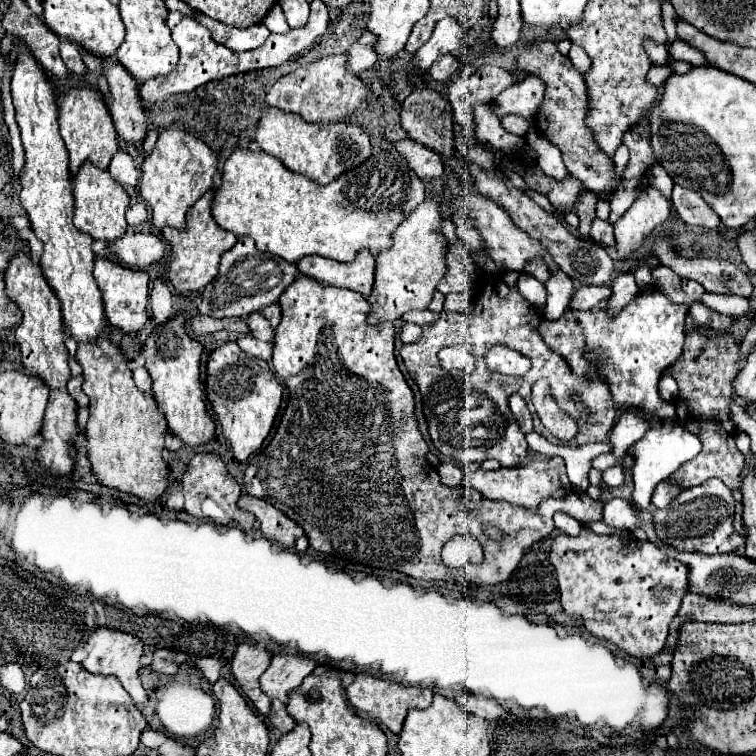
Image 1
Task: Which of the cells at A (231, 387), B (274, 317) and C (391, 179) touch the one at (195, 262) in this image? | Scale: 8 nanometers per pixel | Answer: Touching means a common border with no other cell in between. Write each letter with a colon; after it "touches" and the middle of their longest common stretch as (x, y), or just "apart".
A: apart
B: apart
C: touches (215, 219)

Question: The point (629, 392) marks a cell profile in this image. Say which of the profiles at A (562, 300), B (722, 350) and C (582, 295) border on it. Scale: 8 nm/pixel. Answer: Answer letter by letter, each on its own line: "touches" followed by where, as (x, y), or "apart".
A: touches (558, 317)
B: touches (681, 353)
C: touches (580, 309)

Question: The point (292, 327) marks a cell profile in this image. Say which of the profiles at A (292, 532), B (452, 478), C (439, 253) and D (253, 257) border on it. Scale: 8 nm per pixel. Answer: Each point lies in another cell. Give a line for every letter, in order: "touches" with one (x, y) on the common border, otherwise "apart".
A: touches (278, 509)
B: touches (444, 483)
C: touches (369, 314)
D: touches (287, 287)

